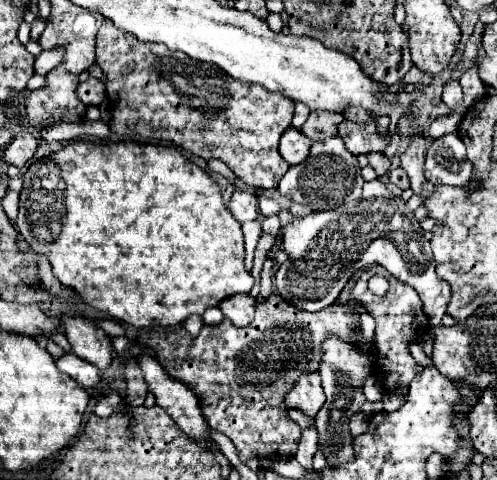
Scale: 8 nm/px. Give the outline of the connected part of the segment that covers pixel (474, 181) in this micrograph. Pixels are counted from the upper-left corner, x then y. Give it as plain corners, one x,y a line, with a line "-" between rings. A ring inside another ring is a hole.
454,132
444,134
430,144
424,174
432,184
448,184
464,190
480,188
480,180
474,176
474,166
466,156
466,146

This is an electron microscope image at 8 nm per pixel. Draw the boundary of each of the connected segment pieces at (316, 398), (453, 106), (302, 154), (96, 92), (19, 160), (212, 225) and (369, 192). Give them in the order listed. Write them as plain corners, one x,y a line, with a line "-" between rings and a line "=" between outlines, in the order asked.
306,372
300,376
298,384
286,394
286,408
294,408
304,412
306,416
314,418
318,410
322,408
326,396
320,386
320,374
318,372
=
450,80
450,82
446,84
444,94
442,94
442,100
444,100
444,104
446,104
452,112
458,112
458,114
464,114
466,108
468,108
468,106
464,104
464,100
462,100
462,88
460,88
460,84
454,82
454,80
=
288,128
288,132
284,132
284,136
280,138
280,156
290,164
300,164
308,158
310,154
310,140
296,128
=
88,78
78,86
76,94
84,106
100,106
104,100
104,84
96,78
=
20,130
4,150
4,160
16,168
24,168
26,162
30,162
36,154
36,148
38,140
28,130
=
72,142
60,152
54,152
28,166
24,174
24,186
20,192
20,212
16,218
18,232
28,242
32,252
44,254
52,266
54,276
62,286
72,288
92,308
106,312
110,318
132,324
134,328
148,326
176,326
192,314
204,314
206,308
218,306
224,298
234,294
248,294
254,286
254,278
244,270
244,236
238,220
228,212
220,186
196,164
184,158
176,148
118,142
118,144
96,144
96,142
=
380,180
366,182
366,184
364,184
364,190
362,190
362,198
364,198
364,200
372,200
372,198
390,198
390,190
388,190

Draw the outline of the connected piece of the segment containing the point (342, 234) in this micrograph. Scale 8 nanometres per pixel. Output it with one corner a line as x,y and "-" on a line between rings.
330,210
294,218
280,230
280,250
288,254
288,264
282,264
280,270
274,274
278,294
300,310
316,312
332,306
338,300
342,288
348,284
354,272
366,268
368,264
380,264
392,276
418,292
430,326
440,326
450,302
450,284
438,278
434,270
436,264
432,264
430,242
426,240
420,224
400,224
410,222
408,210
404,212
406,218
402,218
402,210
342,210
336,212
332,224

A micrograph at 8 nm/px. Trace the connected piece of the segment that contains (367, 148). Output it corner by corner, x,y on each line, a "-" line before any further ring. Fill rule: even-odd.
344,118
344,122
338,126
338,136
344,140
348,152
352,152
354,156
384,152
388,146
388,140
386,140
388,134
378,134
376,120
370,120
366,124
356,124

